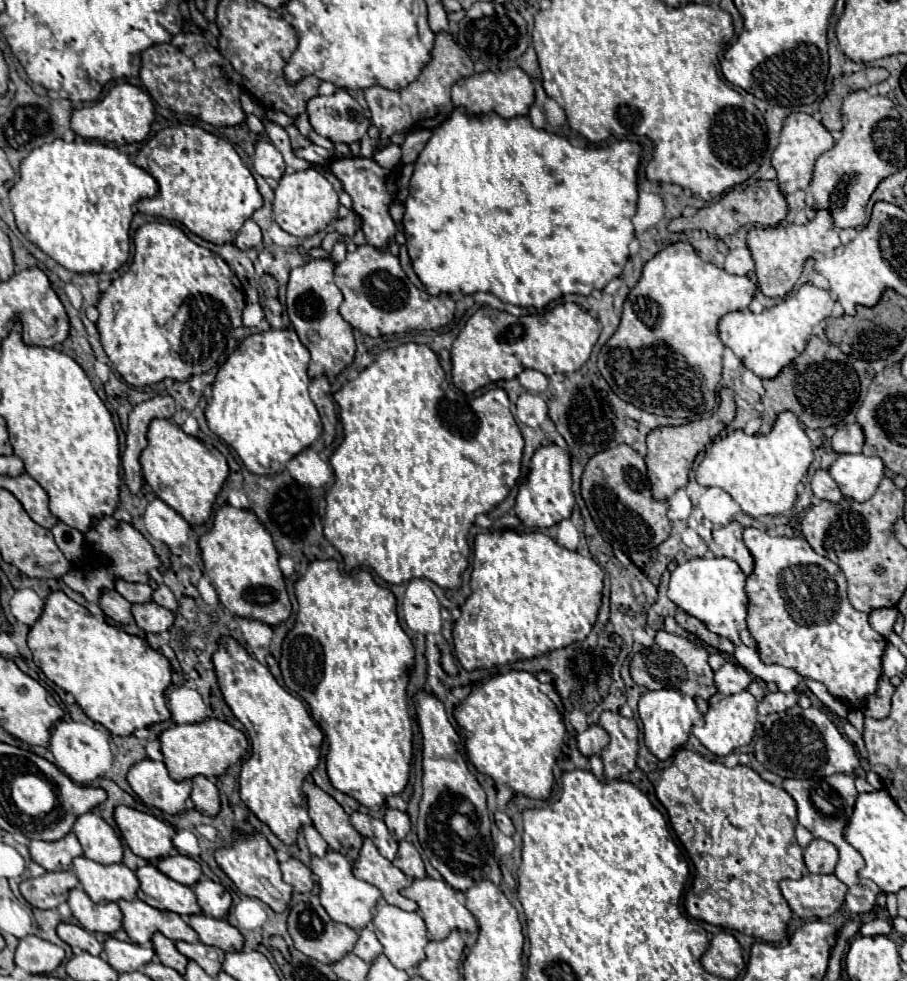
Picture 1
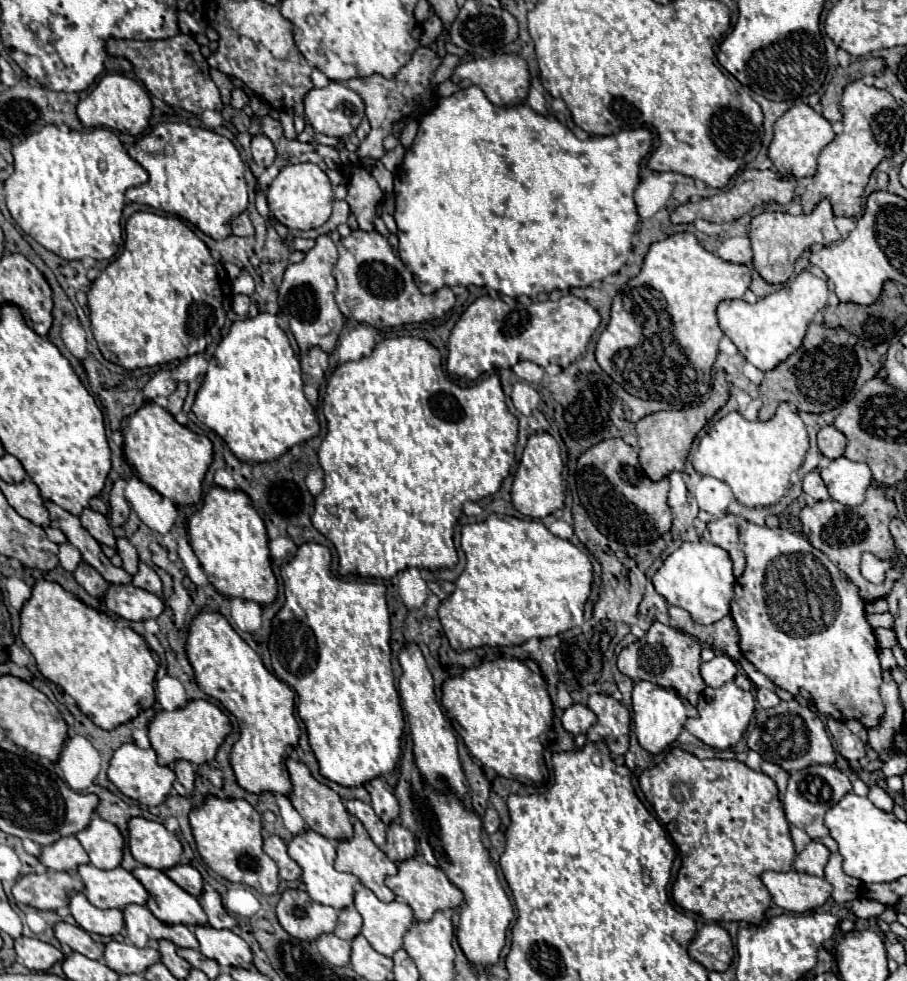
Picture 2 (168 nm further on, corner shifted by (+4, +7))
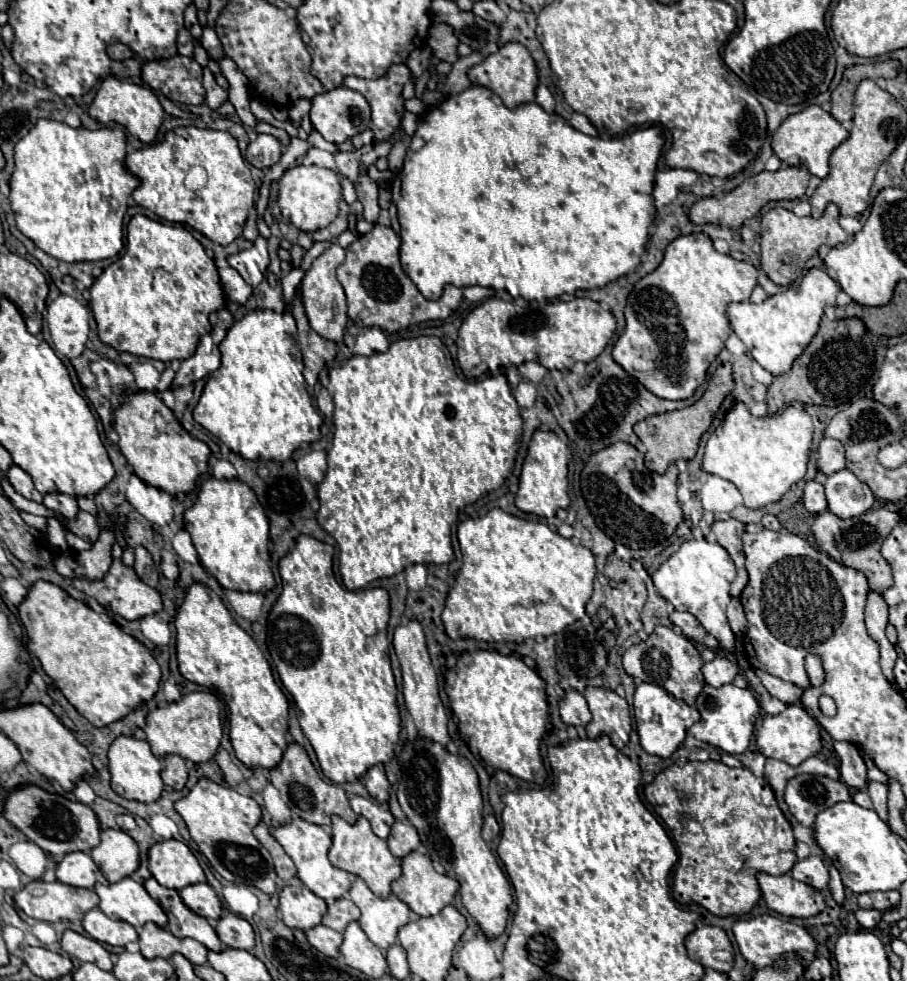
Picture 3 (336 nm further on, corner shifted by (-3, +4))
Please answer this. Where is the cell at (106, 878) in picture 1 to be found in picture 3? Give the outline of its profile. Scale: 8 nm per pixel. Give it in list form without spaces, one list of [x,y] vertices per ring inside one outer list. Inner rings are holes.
[[[131,877],[109,885],[97,883],[95,893],[99,895],[99,909],[111,919],[127,921],[137,929],[149,921],[157,923],[159,927],[167,925],[167,915],[159,903],[151,899],[145,887]]]

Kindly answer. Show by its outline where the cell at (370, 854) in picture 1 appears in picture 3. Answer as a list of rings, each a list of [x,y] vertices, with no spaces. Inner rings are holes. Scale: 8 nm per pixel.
[[[333,817],[333,845],[329,849],[329,861],[333,867],[361,877],[381,899],[391,895],[391,881],[401,877],[401,861],[393,857],[387,849],[387,843],[371,831],[371,825],[365,817],[359,817],[355,825],[349,825],[341,817]]]

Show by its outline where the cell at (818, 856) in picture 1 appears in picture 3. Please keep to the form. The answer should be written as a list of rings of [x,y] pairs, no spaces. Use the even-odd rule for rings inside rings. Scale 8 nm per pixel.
[[[809,855],[807,859],[795,863],[791,869],[791,875],[819,891],[825,891],[829,885],[829,871],[827,871],[823,859],[817,855]]]

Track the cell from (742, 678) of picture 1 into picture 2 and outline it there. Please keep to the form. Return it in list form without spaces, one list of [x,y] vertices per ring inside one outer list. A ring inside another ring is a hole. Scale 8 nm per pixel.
[[[716,654],[714,660],[704,662],[700,666],[700,674],[702,674],[702,680],[706,682],[706,686],[718,688],[718,686],[734,680],[736,666],[734,666],[734,662],[726,654]]]

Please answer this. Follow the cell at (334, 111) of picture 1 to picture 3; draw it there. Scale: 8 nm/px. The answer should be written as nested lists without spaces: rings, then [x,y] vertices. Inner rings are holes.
[[[347,87],[319,93],[311,101],[311,123],[331,143],[343,143],[365,131],[371,121],[367,99]]]

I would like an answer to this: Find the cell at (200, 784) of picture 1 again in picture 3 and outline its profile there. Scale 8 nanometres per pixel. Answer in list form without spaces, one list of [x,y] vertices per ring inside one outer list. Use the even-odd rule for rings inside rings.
[[[169,755],[169,757],[163,757],[163,763],[165,763],[165,769],[163,769],[161,777],[163,777],[165,785],[169,785],[175,791],[181,791],[187,783],[187,777],[189,777],[189,769],[185,765],[185,759],[179,755]]]

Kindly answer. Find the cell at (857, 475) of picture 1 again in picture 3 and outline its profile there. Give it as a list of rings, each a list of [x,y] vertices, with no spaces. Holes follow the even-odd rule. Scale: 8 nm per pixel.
[[[849,469],[837,471],[825,481],[825,495],[829,511],[841,519],[857,517],[873,507],[875,495],[867,483],[857,479]]]

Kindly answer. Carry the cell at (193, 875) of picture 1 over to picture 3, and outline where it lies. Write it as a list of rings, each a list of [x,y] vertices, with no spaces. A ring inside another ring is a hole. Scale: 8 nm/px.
[[[209,883],[187,885],[179,893],[185,905],[189,905],[189,909],[193,909],[197,915],[203,915],[207,919],[217,919],[221,915],[221,899]]]

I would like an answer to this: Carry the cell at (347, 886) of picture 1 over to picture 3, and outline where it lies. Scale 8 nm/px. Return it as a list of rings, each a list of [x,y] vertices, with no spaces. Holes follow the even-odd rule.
[[[293,817],[293,821],[289,825],[281,825],[275,829],[273,837],[283,845],[283,849],[287,851],[287,855],[293,859],[293,863],[297,865],[297,875],[299,879],[321,899],[325,899],[327,903],[333,903],[337,899],[341,899],[353,885],[353,875],[347,871],[341,871],[337,867],[331,865],[327,853],[331,849],[331,837],[323,831],[323,827],[307,823],[299,817]]]

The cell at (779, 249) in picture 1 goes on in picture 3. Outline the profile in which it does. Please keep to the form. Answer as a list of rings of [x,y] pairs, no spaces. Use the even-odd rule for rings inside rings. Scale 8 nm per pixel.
[[[829,203],[825,213],[819,219],[813,217],[797,217],[795,213],[775,207],[767,211],[761,219],[761,269],[769,275],[769,279],[777,285],[791,285],[803,271],[807,259],[817,253],[821,245],[835,247],[839,243],[845,243],[849,235],[839,225],[839,209],[837,205]]]

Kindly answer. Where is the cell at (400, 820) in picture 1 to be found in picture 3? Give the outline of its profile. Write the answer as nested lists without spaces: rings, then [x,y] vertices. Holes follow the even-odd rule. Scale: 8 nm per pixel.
[[[375,765],[373,769],[369,769],[369,773],[365,773],[365,783],[363,783],[369,791],[369,795],[373,799],[377,799],[383,807],[389,805],[389,781],[385,777],[385,769],[383,765]]]

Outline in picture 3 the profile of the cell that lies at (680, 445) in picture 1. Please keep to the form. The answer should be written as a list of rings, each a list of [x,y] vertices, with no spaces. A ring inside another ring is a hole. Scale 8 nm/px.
[[[723,363],[713,373],[705,395],[697,403],[693,403],[691,407],[679,409],[679,411],[661,413],[657,417],[647,417],[645,421],[639,421],[633,429],[635,429],[637,437],[643,441],[643,445],[647,447],[645,467],[649,471],[655,471],[655,473],[665,473],[667,467],[671,463],[679,461],[679,459],[691,461],[695,457],[695,453],[697,453],[697,445],[699,445],[701,435],[709,429],[709,425],[711,425],[713,417],[715,417],[715,409],[719,411],[723,399],[733,391],[733,387],[735,387],[735,383],[733,383],[733,377],[731,377],[731,365]]]

